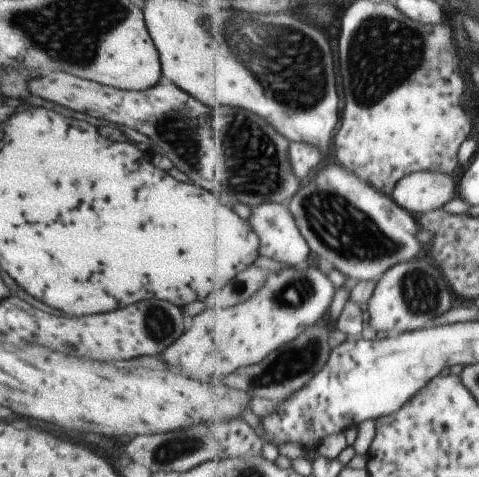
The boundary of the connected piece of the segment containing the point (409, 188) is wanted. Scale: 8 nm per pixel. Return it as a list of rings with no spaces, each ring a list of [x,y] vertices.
[[[421,171],[402,178],[392,198],[414,216],[442,209],[459,194],[459,184],[453,176],[441,171]]]

